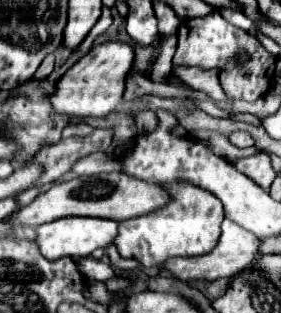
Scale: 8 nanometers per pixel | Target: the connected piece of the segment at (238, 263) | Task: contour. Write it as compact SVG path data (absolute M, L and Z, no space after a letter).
M224 219L218 245L210 253L198 255L198 257L170 257L168 261L164 261L164 269L168 269L172 275L176 275L180 281L186 281L186 283L196 281L196 279L216 281L216 279L222 279L222 277L232 277L238 271L242 271L254 259L254 255L258 253L258 243L260 241L250 231L238 227L230 219Z

